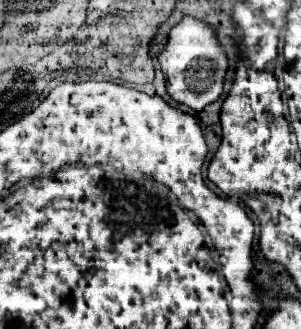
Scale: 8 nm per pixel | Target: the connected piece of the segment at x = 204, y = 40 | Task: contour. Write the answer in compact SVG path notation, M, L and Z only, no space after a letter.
M184 18L178 26L174 26L170 32L168 48L158 56L158 62L166 76L168 94L174 102L200 112L204 106L220 98L228 62L216 40L216 32L206 22L196 18Z

